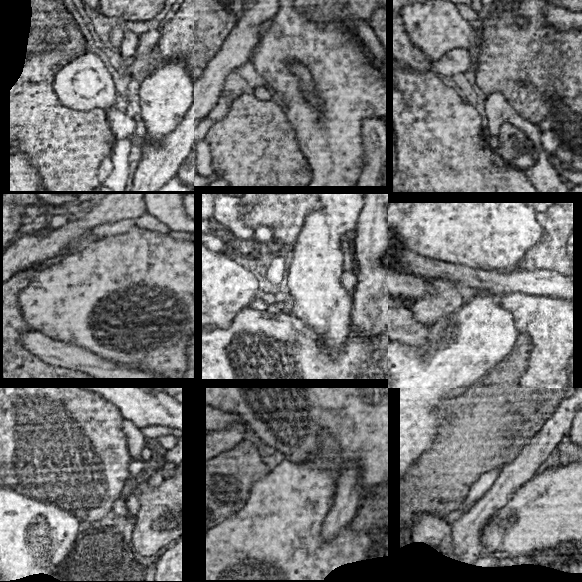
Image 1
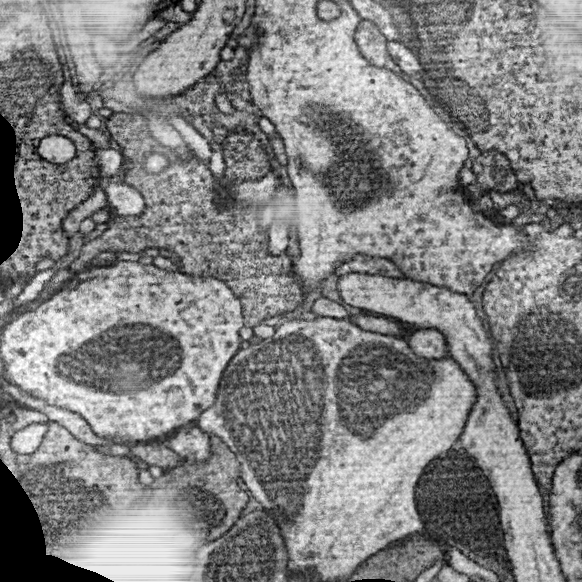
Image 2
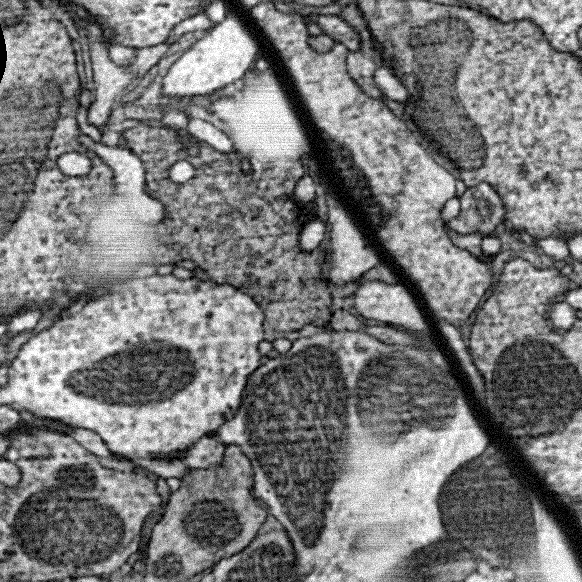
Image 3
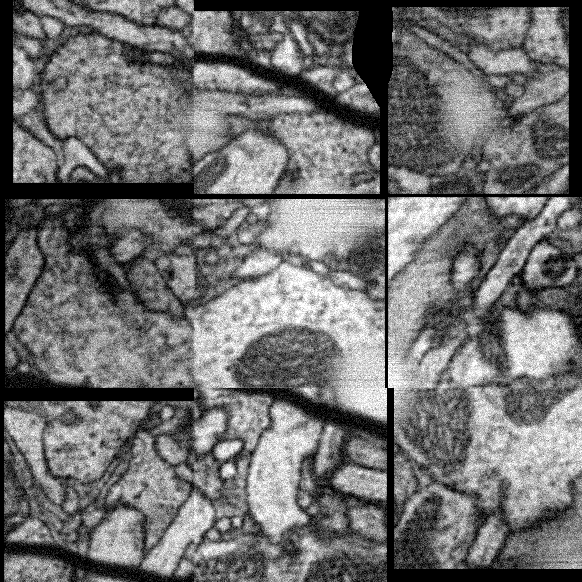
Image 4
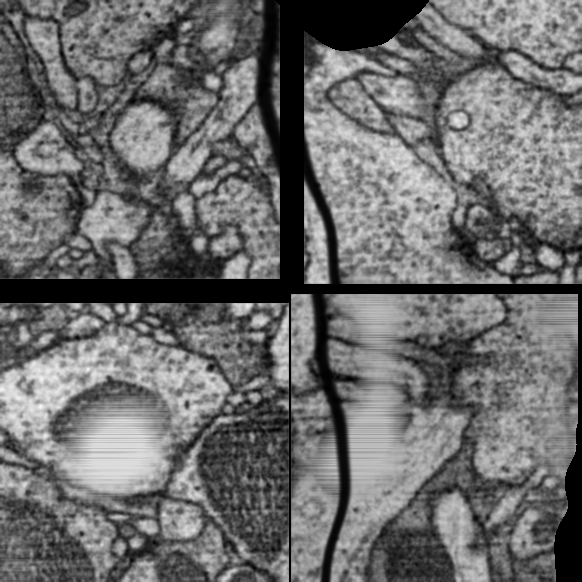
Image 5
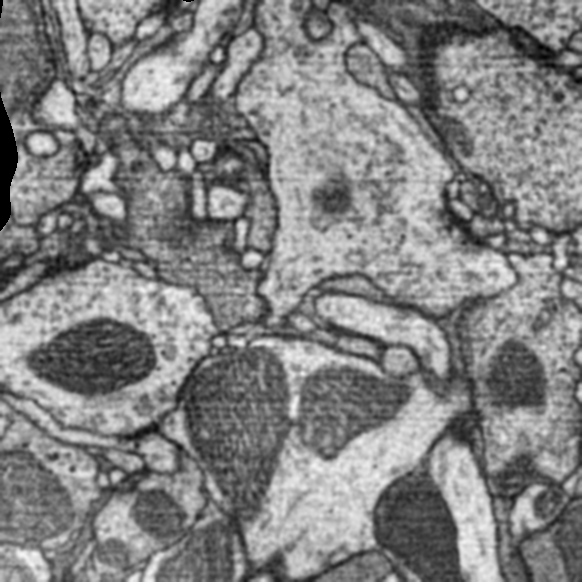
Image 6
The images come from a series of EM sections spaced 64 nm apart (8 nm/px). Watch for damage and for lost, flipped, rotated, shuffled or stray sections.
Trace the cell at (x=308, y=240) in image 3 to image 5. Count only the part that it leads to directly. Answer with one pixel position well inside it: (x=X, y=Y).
(x=259, y=320)

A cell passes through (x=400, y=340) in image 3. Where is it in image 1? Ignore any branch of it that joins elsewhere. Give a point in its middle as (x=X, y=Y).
(x=397, y=325)

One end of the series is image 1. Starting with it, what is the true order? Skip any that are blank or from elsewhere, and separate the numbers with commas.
1, 4, 5, 6, 2, 3

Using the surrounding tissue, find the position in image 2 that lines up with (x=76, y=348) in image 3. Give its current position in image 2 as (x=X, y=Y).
(x=61, y=333)

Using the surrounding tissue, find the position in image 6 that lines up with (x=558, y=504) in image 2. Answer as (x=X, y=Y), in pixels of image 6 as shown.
(x=515, y=535)

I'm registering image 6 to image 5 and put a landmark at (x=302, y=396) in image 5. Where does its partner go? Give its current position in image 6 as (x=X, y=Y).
(x=286, y=352)

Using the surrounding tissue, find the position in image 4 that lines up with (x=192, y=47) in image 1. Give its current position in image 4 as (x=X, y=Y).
(x=137, y=511)

